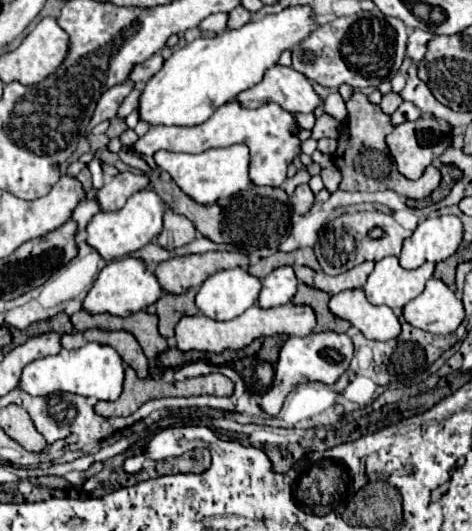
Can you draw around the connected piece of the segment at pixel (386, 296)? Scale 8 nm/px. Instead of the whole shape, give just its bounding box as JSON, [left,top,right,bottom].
[364,257,434,309]

